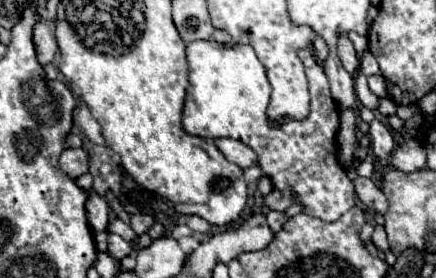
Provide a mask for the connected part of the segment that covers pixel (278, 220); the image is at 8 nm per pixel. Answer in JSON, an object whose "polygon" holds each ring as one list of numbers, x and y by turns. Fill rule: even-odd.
{"polygon":[[271,210,271,212,267,214,267,224,271,226,273,232,279,232,281,226,283,226,287,220,289,220,287,212,275,212,275,210]]}

